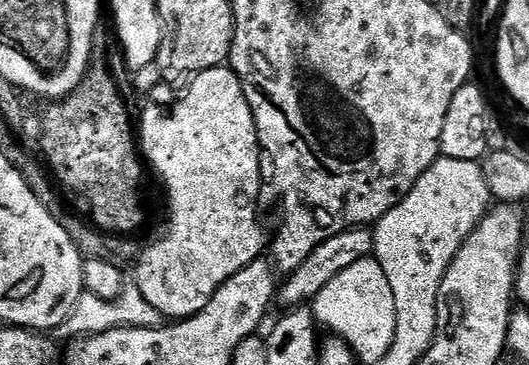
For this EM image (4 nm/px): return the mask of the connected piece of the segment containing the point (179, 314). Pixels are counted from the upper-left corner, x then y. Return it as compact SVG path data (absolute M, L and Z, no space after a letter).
M227 65L215 66L206 72L197 74L185 86L188 87L185 88L184 95L179 98L172 91L175 89L171 85L157 84L151 94L147 95L145 102L148 103L144 106L144 115L138 118L138 142L142 147L143 157L147 161L148 158L152 161L153 168L160 173L160 178L164 181L165 188L168 189L168 206L172 209L172 219L168 222L168 231L165 232L164 238L158 239L153 246L146 247L144 255L137 260L134 284L140 289L142 296L146 296L149 304L168 320L192 318L198 312L202 312L202 308L206 308L206 304L210 304L210 296L214 296L214 292L218 292L218 288L222 284L226 284L226 280L230 280L230 276L234 276L234 272L246 268L246 264L257 261L263 255L260 253L263 250L265 253L266 250L264 230L260 227L259 220L256 219L256 197L260 194L260 158L262 162L262 151L256 135L254 116L250 112L250 104L244 95L244 86L241 84L238 75Z

